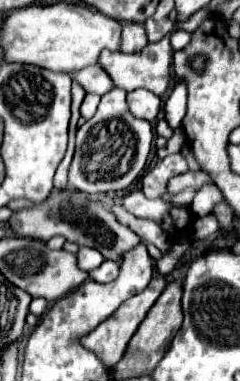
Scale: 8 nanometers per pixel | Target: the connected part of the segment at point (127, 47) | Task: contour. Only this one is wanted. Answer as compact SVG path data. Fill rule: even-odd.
M123 23L123 37L121 37L121 51L135 53L149 43L145 25L139 23Z

